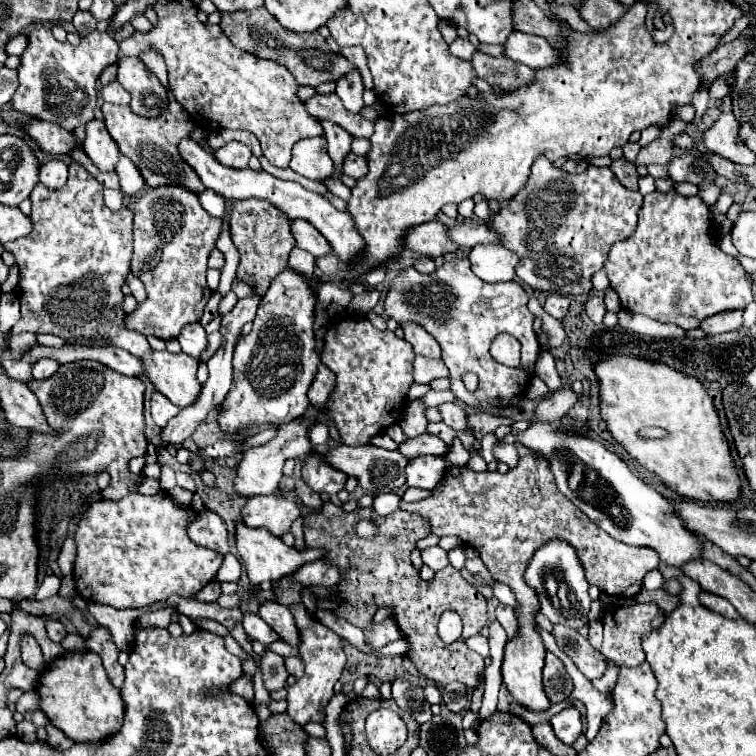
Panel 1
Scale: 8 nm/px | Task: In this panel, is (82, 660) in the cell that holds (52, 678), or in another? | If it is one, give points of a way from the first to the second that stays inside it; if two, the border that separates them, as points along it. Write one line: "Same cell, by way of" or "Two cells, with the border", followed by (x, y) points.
Same cell, by way of (68, 668)

